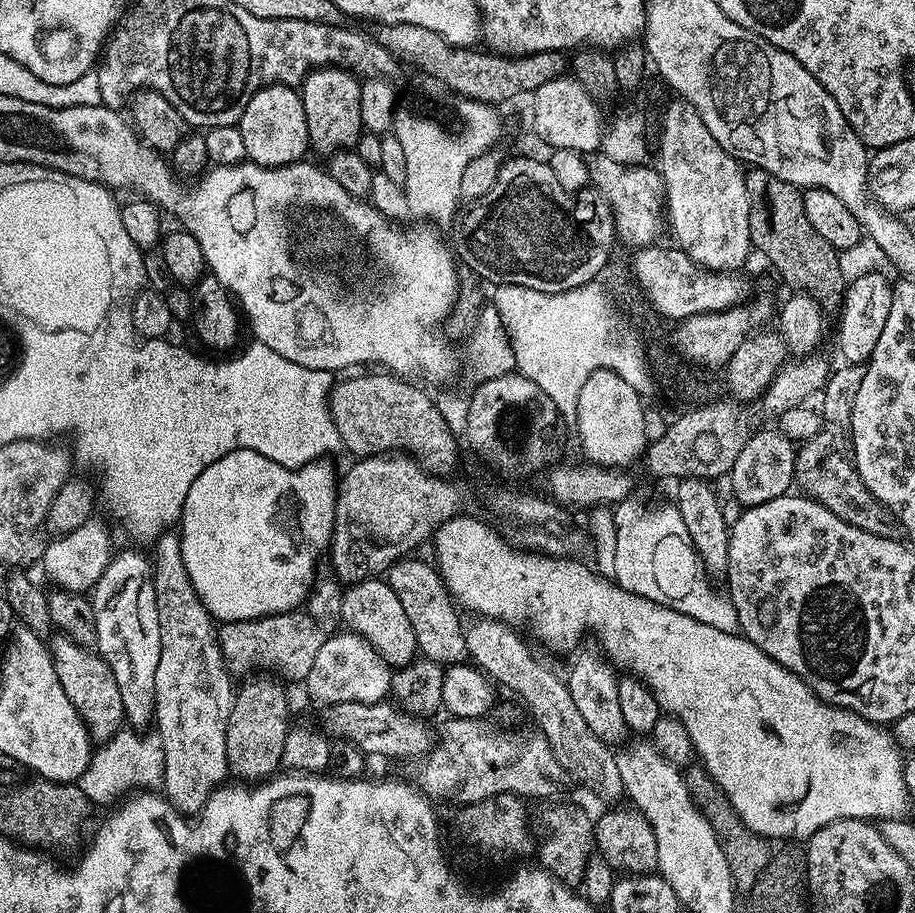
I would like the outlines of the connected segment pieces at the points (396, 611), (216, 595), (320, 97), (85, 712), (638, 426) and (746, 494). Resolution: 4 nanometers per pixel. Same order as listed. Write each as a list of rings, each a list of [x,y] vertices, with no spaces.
[[[387,579],[360,580],[357,584],[347,585],[341,598],[341,621],[347,631],[370,642],[370,646],[374,646],[374,650],[378,650],[380,657],[393,669],[405,668],[417,659],[414,626],[410,626],[410,618],[406,618],[406,610]]]
[[[234,450],[218,462],[210,462],[198,478],[194,478],[194,486],[190,486],[190,494],[186,494],[184,509],[178,521],[178,535],[182,546],[182,558],[186,564],[186,574],[190,574],[190,582],[198,594],[198,598],[206,606],[213,618],[220,622],[229,620],[257,620],[259,616],[270,616],[273,612],[295,612],[305,603],[305,599],[318,576],[316,563],[320,555],[325,555],[326,549],[332,542],[332,527],[336,513],[336,490],[338,487],[338,472],[332,469],[331,459],[321,458],[301,468],[278,466],[270,458],[258,454],[254,450]]]
[[[313,68],[299,89],[304,99],[308,143],[311,151],[321,152],[324,158],[333,152],[355,149],[362,131],[360,109],[361,81],[346,68]]]
[[[63,634],[55,635],[49,643],[49,652],[52,654],[55,674],[62,685],[71,704],[84,719],[88,734],[98,744],[108,741],[116,732],[121,731],[124,719],[124,707],[122,706],[122,694],[119,693],[118,682],[106,662],[101,659],[99,653],[80,646]]]
[[[598,369],[586,381],[578,397],[574,429],[589,461],[604,468],[627,469],[643,457],[650,441],[643,426],[646,404],[634,388],[611,369]]]
[[[764,426],[742,446],[730,473],[732,480],[731,499],[744,508],[753,508],[770,498],[785,495],[793,487],[796,478],[797,445],[775,427]]]

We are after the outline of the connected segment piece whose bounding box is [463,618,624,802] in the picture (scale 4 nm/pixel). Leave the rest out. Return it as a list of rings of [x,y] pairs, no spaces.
[[[472,618],[472,621],[465,623],[464,637],[466,638],[466,646],[468,648],[468,656],[471,661],[493,682],[505,684],[514,695],[515,699],[521,705],[532,711],[535,727],[546,738],[546,742],[550,742],[550,746],[554,750],[554,758],[558,758],[558,762],[562,766],[564,772],[581,784],[584,788],[589,788],[594,795],[600,800],[612,800],[608,802],[616,802],[624,796],[624,787],[622,786],[622,774],[618,774],[618,762],[616,761],[616,752],[606,742],[602,742],[602,738],[598,738],[598,734],[594,734],[594,730],[590,730],[590,726],[586,726],[586,721],[582,719],[582,714],[578,710],[578,705],[574,703],[574,698],[570,698],[570,690],[567,683],[563,679],[560,680],[528,649],[528,644],[519,636],[517,629],[511,624],[505,624],[502,620],[490,620],[487,618]]]

